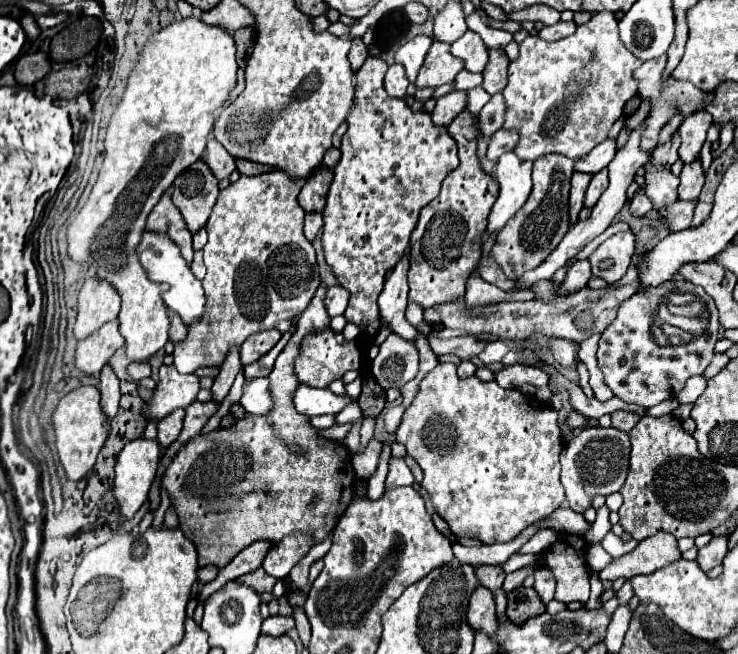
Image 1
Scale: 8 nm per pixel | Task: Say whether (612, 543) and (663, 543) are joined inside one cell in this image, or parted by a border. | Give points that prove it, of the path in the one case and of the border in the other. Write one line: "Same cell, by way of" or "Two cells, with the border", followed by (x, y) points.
Two cells, with the border (614, 559), (621, 558), (621, 556), (624, 556), (625, 554), (632, 552), (638, 546), (638, 541)

